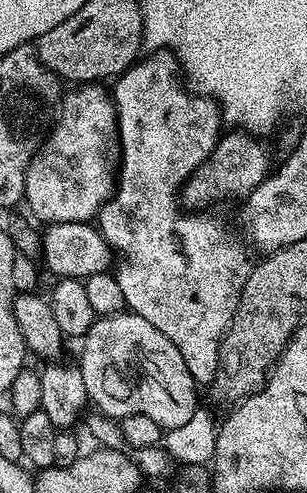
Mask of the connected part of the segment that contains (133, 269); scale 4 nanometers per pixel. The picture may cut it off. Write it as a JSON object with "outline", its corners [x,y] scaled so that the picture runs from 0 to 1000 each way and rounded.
{"outline":[[[537,99],[479,116],[381,152],[358,176],[358,195],[378,215],[384,361],[365,402],[349,404],[326,424],[319,467],[384,519],[371,556],[397,586],[407,625],[450,643],[476,643],[515,675],[541,675],[541,684],[567,692],[580,716],[593,716],[619,765],[632,765],[645,781],[678,781],[704,763],[717,692],[762,643],[827,525],[795,503],[798,487],[779,475],[769,479],[739,469],[678,432],[596,436],[586,430],[573,394],[590,394],[596,371],[691,316],[691,304],[723,280],[717,211],[681,195],[612,183],[593,166],[586,130],[557,103]]]}

